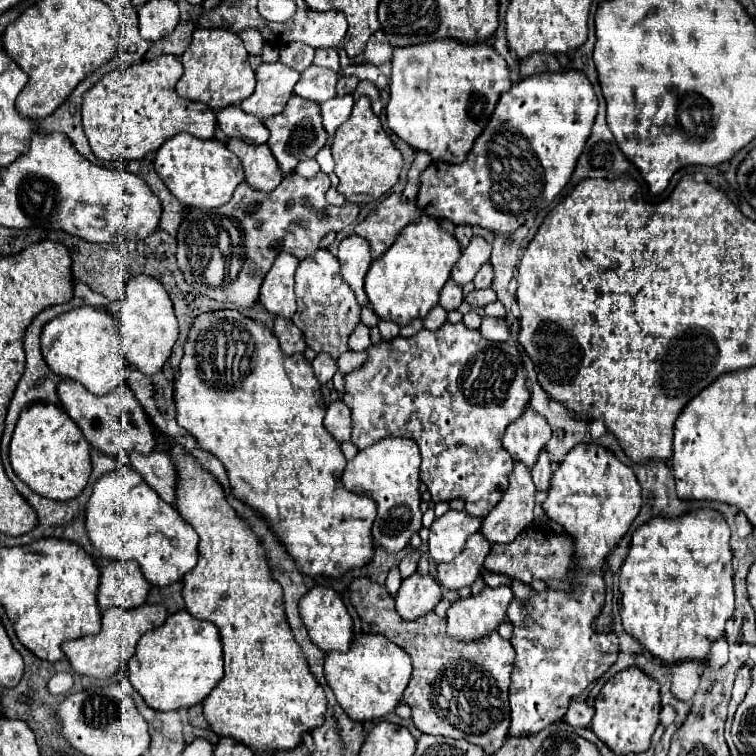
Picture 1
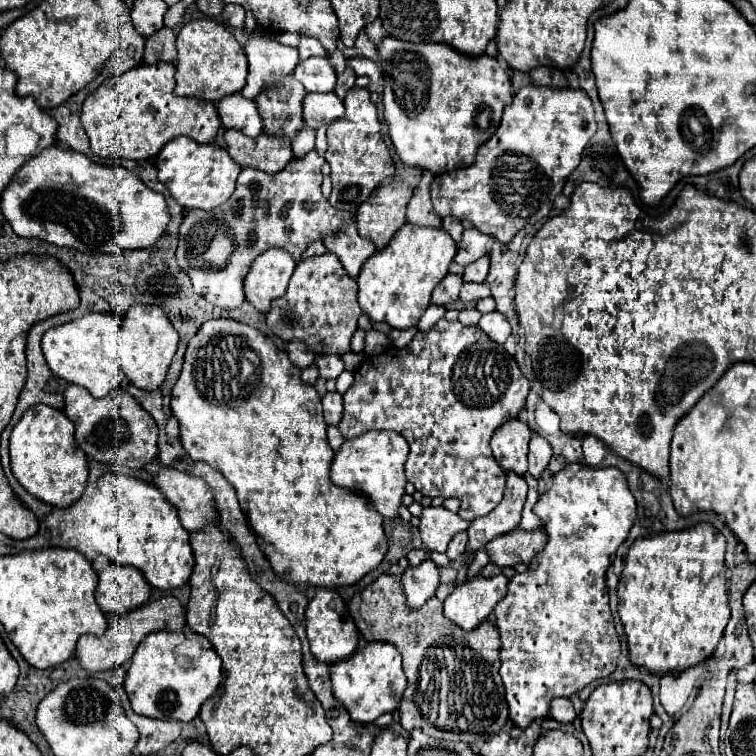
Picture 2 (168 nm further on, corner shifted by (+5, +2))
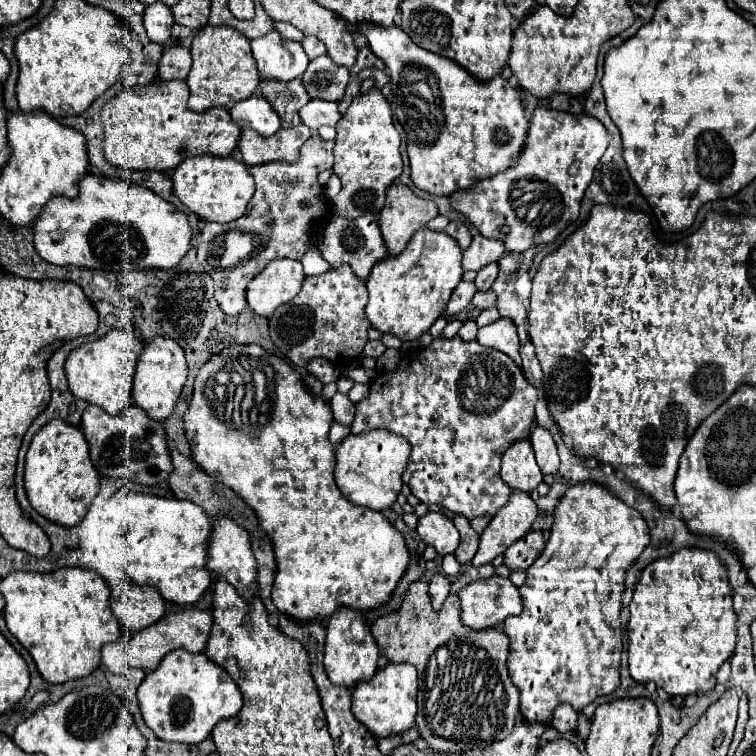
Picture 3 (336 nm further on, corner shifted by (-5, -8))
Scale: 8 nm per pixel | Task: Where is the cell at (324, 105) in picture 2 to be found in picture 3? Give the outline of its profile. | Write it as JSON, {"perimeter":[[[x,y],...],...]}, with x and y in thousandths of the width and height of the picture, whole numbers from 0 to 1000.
{"perimeter":[[[411,131],[398,147],[398,160],[411,168],[411,171],[422,171],[425,165],[438,165],[443,168],[451,157],[451,149],[446,147],[446,136],[438,134],[427,134],[427,131]]]}

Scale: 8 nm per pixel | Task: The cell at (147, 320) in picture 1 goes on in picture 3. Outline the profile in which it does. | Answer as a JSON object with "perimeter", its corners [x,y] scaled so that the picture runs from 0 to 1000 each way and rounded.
{"perimeter":[[[205,446],[200,454],[192,454],[184,470],[176,504],[176,530],[179,536],[189,538],[189,544],[194,544],[200,554],[218,557],[234,538],[245,501],[247,501],[247,480],[242,462],[224,446],[210,446],[210,448]]]}

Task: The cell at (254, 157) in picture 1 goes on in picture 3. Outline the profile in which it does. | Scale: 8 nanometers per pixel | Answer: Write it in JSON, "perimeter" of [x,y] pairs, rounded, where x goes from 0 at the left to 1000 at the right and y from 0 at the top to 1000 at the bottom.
{"perimeter":[[[396,163],[390,168],[369,171],[358,181],[348,181],[340,173],[321,171],[316,184],[316,200],[321,202],[321,213],[327,221],[348,218],[364,210],[380,210],[393,213],[396,194],[411,181],[411,173],[406,165]]]}

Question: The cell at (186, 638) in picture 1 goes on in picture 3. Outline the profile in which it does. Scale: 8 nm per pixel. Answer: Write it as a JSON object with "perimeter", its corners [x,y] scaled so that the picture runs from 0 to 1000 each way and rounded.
{"perimeter":[[[245,858],[226,861],[226,866],[189,898],[181,922],[194,962],[210,978],[247,985],[271,980],[292,951],[311,948],[321,933],[316,909],[295,882],[282,877],[271,864],[247,864]]]}

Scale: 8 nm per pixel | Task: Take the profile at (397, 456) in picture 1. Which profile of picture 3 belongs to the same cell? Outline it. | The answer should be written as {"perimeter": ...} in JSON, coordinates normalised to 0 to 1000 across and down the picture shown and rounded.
{"perimeter":[[[491,570],[480,575],[462,575],[443,591],[443,639],[448,649],[470,668],[504,676],[522,665],[533,639],[530,628],[538,618],[544,589],[515,570]]]}

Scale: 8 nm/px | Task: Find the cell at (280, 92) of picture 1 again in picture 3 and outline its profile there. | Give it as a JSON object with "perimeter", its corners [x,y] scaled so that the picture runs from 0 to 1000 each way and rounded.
{"perimeter":[[[366,41],[332,52],[332,65],[345,104],[396,104],[409,86],[398,57],[380,54]]]}

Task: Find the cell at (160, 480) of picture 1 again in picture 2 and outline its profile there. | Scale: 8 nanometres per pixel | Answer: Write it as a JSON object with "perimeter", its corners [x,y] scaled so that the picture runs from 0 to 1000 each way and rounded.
{"perimeter":[[[210,612],[210,623],[202,628],[202,642],[208,642],[208,647],[218,652],[218,660],[231,668],[237,689],[247,702],[266,700],[276,689],[287,689],[282,655],[269,634]]]}

